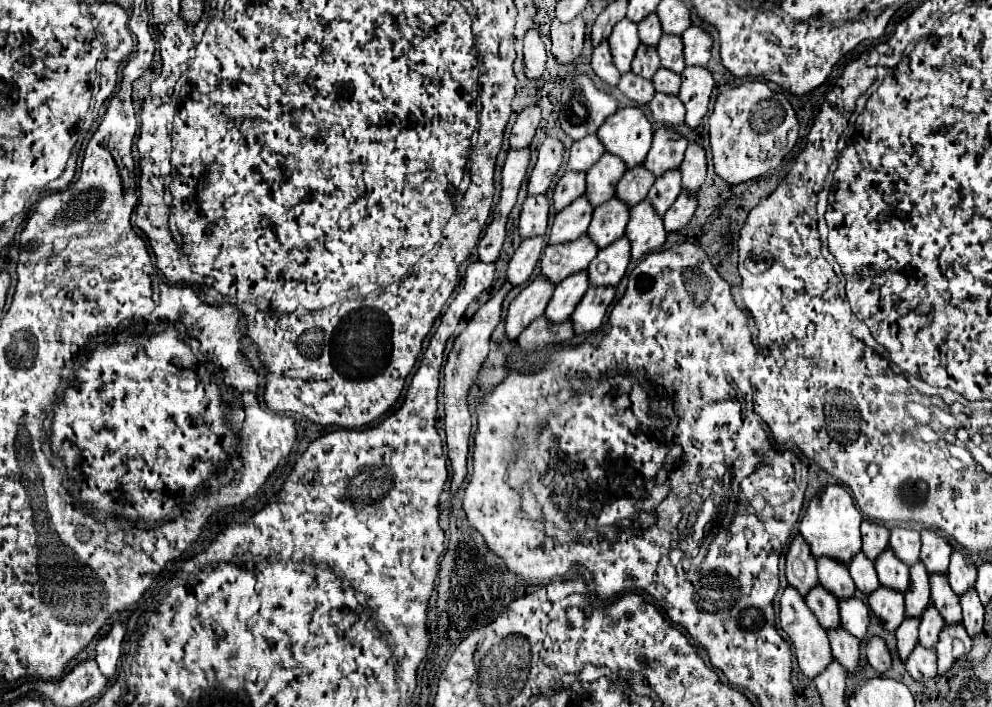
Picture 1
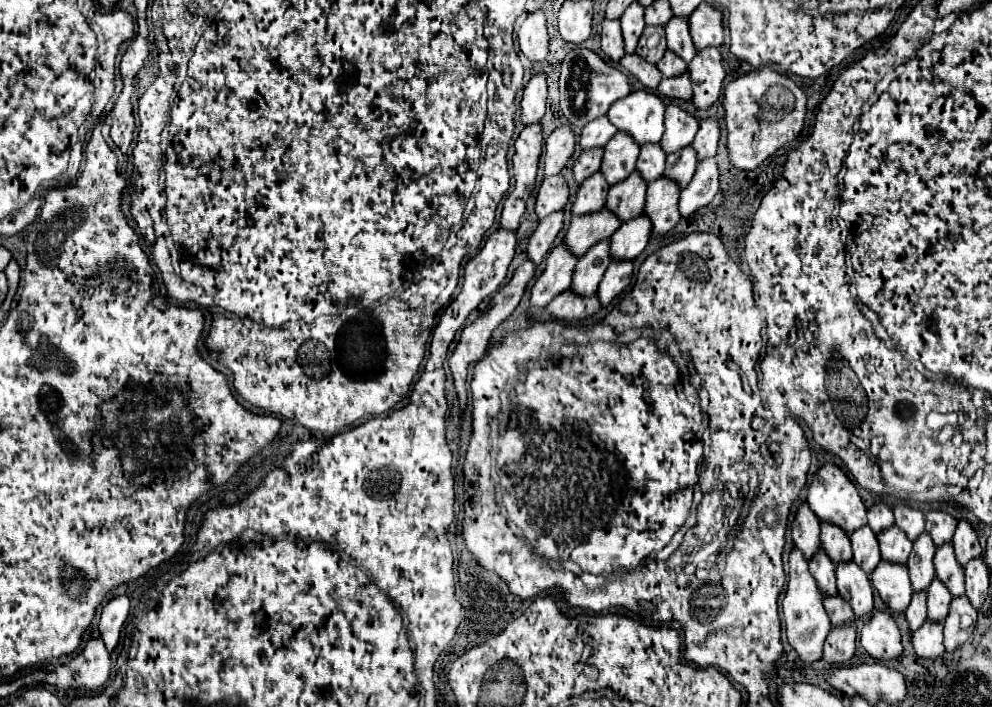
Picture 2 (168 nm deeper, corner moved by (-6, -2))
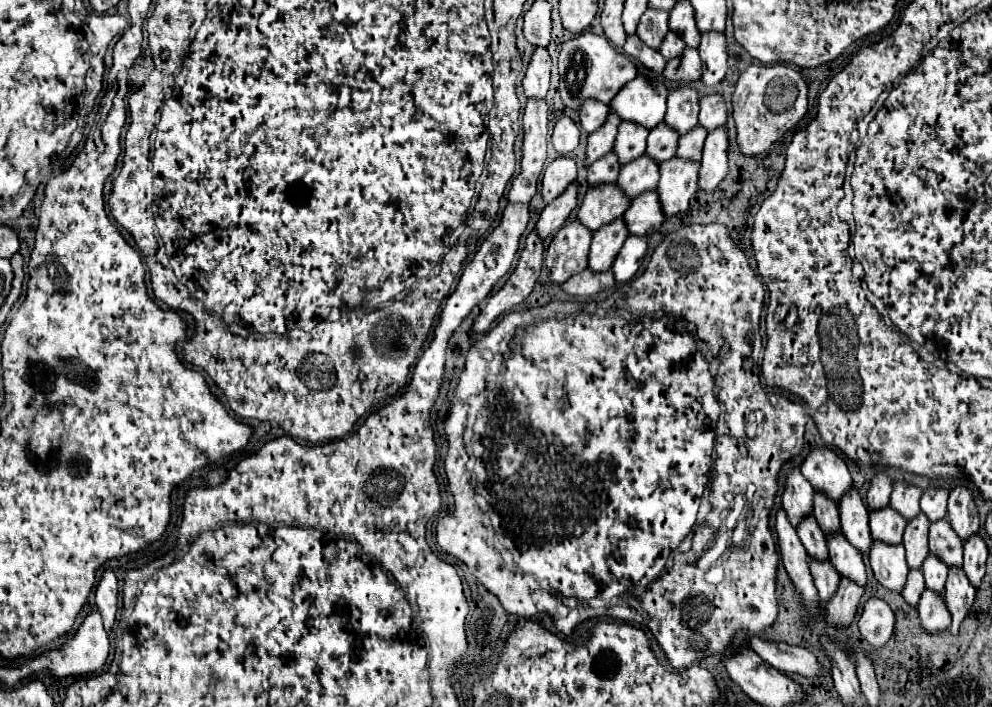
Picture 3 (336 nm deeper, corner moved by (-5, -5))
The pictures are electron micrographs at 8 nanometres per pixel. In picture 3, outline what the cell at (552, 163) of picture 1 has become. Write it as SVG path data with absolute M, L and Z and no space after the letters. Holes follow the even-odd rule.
M563 116L557 120L553 128L553 146L561 156L569 156L579 144L579 126L569 118Z

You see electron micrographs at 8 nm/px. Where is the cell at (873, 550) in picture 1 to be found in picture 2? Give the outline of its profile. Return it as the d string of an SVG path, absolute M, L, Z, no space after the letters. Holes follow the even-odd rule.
M878 503L868 509L868 527L874 531L874 535L880 535L892 525L894 525L894 515L884 503Z

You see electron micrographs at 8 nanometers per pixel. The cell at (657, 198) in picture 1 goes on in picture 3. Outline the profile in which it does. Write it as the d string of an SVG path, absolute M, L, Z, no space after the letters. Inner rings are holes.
M701 124L693 126L693 130L689 130L689 134L683 134L679 138L677 156L689 158L689 160L701 160L701 150L703 150L705 138L707 138L707 130L701 130Z

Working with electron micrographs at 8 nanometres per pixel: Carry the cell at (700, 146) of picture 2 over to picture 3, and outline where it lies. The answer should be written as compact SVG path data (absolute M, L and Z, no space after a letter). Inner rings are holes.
M709 94L701 98L701 114L699 114L699 122L711 132L715 130L719 124L725 124L727 120L727 106L721 94Z

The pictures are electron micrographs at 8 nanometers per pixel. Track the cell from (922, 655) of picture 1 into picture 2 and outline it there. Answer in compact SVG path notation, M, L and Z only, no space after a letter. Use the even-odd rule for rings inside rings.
M926 619L926 623L912 633L912 645L920 659L938 659L940 655L944 655L942 623Z

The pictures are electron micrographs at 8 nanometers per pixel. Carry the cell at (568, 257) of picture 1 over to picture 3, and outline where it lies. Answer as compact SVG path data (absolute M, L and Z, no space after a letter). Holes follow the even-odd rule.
M617 182L591 186L579 206L577 218L589 226L589 230L599 230L607 222L621 218L629 208L629 196L617 186Z

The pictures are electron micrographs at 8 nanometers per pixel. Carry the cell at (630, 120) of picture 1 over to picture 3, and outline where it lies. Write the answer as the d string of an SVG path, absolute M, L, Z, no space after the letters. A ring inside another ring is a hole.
M639 74L615 94L611 108L623 120L633 120L645 128L653 128L665 116L665 100L667 86Z

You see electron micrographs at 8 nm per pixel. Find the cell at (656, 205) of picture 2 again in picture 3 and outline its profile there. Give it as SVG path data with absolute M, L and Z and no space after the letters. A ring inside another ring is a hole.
M677 156L661 162L661 178L657 184L657 192L665 216L673 216L689 208L689 200L697 192L699 168L699 162L689 162L687 158Z

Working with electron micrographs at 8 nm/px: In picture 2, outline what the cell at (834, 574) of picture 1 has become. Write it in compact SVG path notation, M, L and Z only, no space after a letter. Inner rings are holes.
M822 523L822 533L820 533L820 541L822 547L826 551L826 555L830 555L832 563L848 563L852 561L852 547L850 547L850 539L846 537L846 533L840 527Z

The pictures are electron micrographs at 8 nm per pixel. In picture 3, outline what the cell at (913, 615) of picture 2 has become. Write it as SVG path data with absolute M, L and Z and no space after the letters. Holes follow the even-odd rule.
M909 570L909 574L907 574L907 584L905 584L903 592L901 592L903 598L905 598L911 606L917 606L923 590L925 590L925 582L923 582L921 570Z

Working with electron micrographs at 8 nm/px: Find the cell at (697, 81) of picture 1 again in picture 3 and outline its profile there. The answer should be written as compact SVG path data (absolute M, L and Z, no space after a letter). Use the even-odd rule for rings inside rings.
M703 34L699 44L699 54L703 60L703 76L701 80L707 86L715 86L725 78L727 72L727 42L725 34Z

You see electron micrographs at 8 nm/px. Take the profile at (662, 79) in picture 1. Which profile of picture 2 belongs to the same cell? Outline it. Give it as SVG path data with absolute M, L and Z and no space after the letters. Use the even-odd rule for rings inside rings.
M666 51L666 55L658 61L658 69L662 73L664 79L670 79L674 75L684 75L686 73L686 63L682 63L682 59L678 55L674 55L672 51Z

